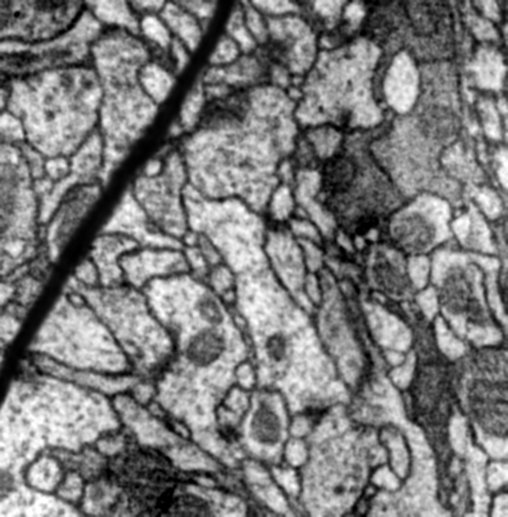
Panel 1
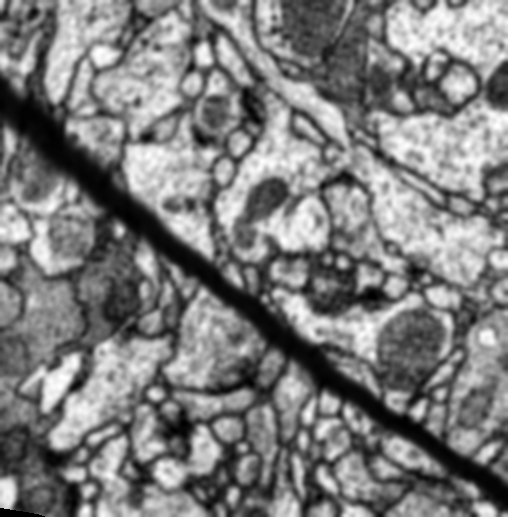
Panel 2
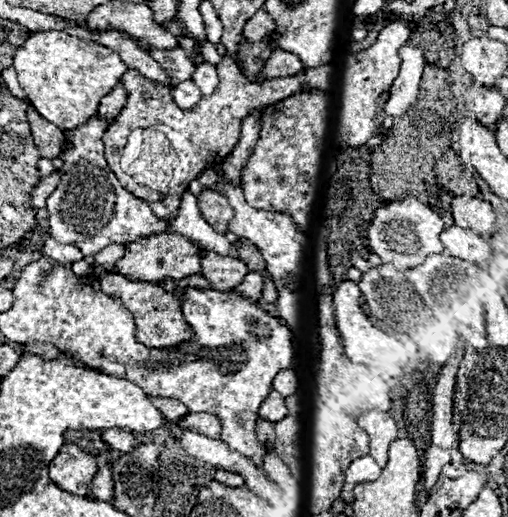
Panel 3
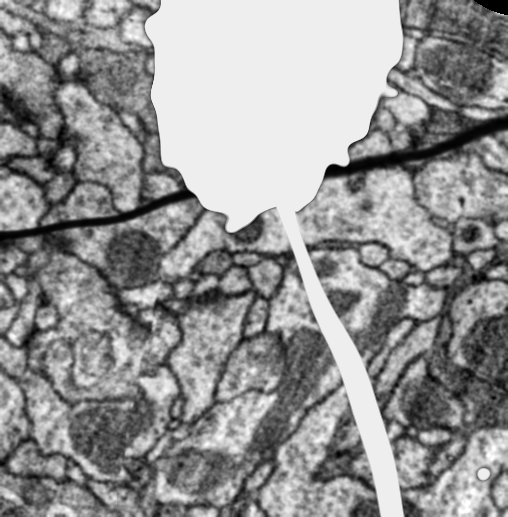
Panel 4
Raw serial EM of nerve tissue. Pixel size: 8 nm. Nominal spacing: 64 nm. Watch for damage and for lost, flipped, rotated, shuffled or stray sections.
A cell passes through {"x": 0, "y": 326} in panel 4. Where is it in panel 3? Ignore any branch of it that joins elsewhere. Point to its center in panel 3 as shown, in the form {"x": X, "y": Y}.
{"x": 135, "y": 19}

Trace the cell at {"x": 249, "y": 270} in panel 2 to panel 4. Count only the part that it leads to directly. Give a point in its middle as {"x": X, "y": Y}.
{"x": 217, "y": 263}

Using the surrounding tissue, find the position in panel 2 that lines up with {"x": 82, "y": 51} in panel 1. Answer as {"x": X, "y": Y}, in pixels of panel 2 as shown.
{"x": 388, "y": 479}

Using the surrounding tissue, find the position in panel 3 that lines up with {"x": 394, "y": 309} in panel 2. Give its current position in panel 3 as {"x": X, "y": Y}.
{"x": 110, "y": 238}

